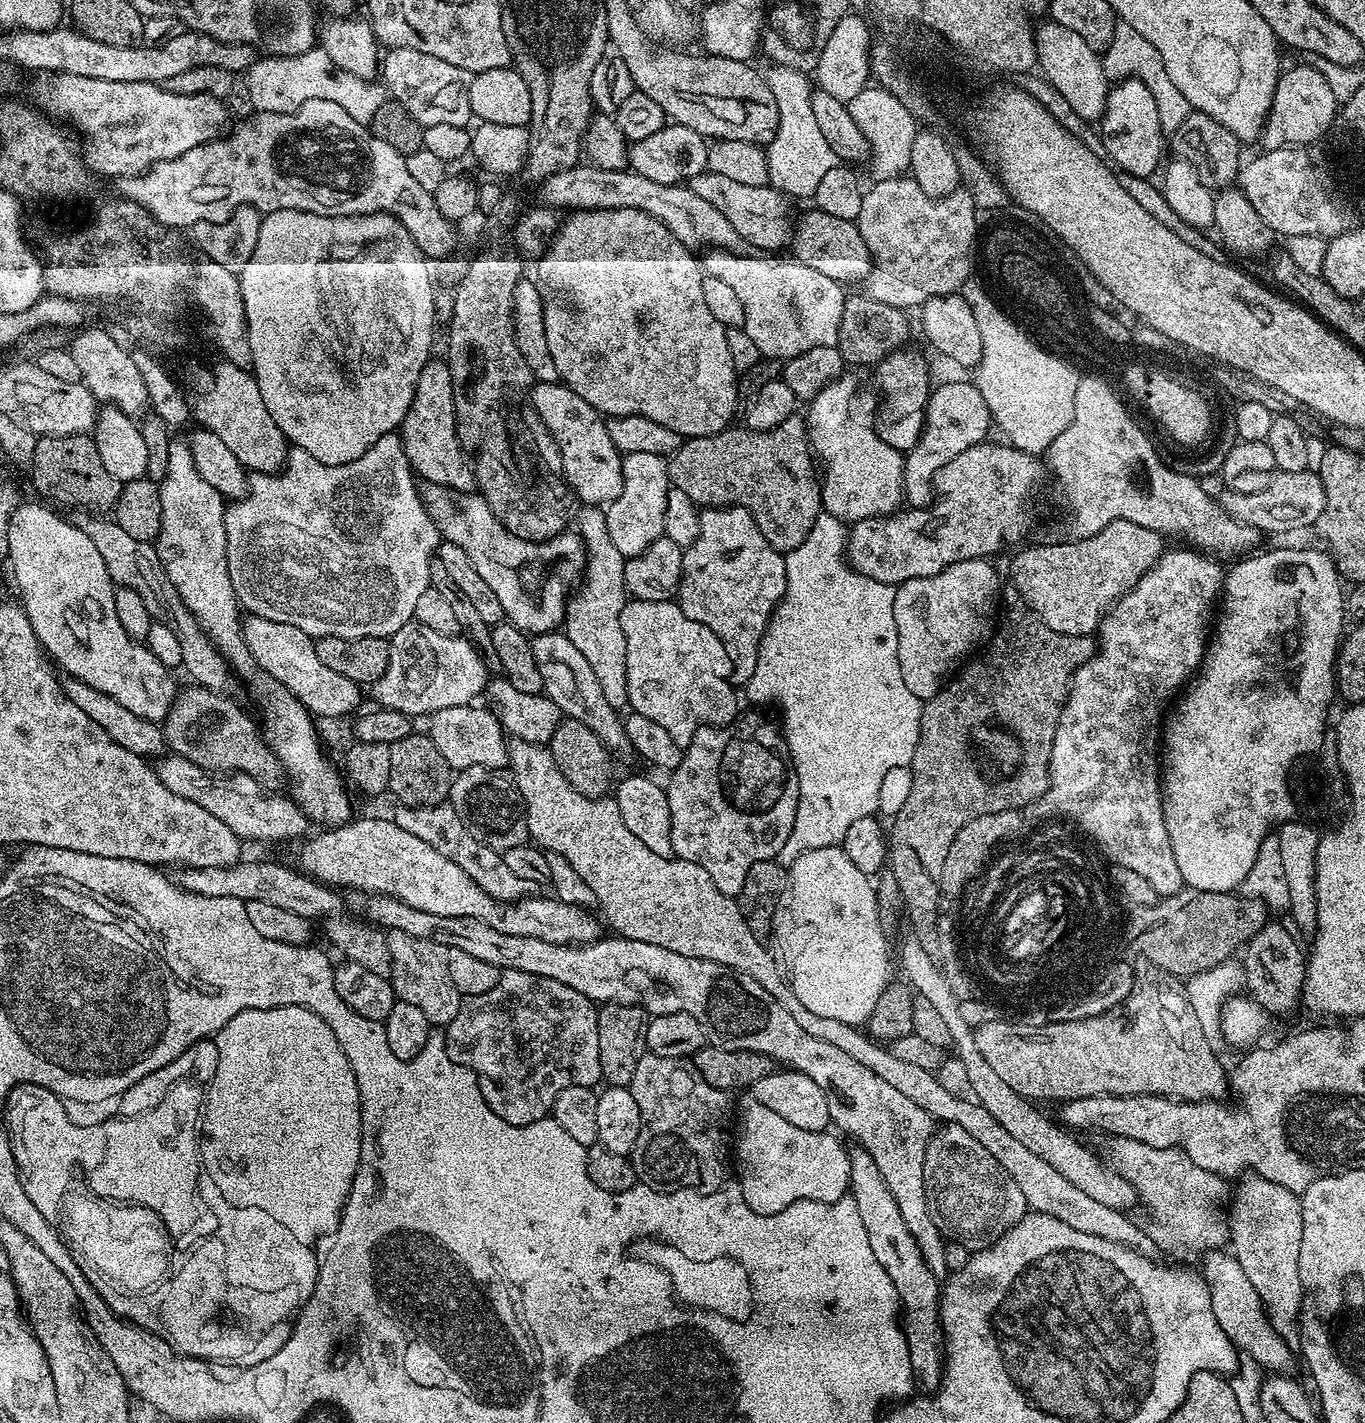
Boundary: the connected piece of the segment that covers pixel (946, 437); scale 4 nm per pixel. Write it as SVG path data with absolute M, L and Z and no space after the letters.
M952 380L949 384L940 384L931 389L928 406L922 413L923 428L917 442L906 452L904 458L904 495L907 503L912 506L928 506L934 500L934 481L938 470L950 462L950 458L958 458L962 450L970 450L970 446L985 443L988 427L993 427L994 421L986 406L986 398L976 388L975 383L964 380Z

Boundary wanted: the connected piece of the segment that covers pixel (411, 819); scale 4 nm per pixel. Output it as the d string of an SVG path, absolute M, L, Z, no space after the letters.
M445 802L435 804L432 808L409 808L407 806L397 807L394 819L402 830L407 830L410 834L418 834L422 842L438 850L438 854L444 854L450 862L454 862L466 870L466 874L480 889L490 895L497 902L511 902L513 900L523 900L535 893L538 886L534 882L526 882L518 878L518 874L513 874L510 866L506 866L503 855L488 848L458 818L458 814L452 809L451 803Z

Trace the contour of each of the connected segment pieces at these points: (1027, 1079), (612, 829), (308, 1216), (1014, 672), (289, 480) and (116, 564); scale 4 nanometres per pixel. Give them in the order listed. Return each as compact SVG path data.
M1137 959L1136 961L1136 979L1133 982L1133 988L1120 1004L1114 1005L1113 1008L1106 1010L1094 1017L1082 1018L1078 1021L1058 1022L1057 1024L1040 1025L1037 1028L1030 1025L1015 1024L1014 1021L990 1021L982 1026L975 1028L976 1045L982 1057L991 1069L995 1071L1010 1086L1011 1090L1018 1095L1027 1097L1032 1102L1038 1100L1077 1100L1087 1096L1167 1096L1169 1098L1179 1098L1185 1102L1195 1102L1198 1100L1220 1100L1224 1095L1230 1092L1230 1076L1220 1065L1220 1060L1216 1057L1216 1052L1212 1049L1213 1041L1210 1039L1207 1031L1196 1028L1201 1027L1200 1015L1196 1013L1196 1006L1190 1002L1185 985L1177 977L1173 976L1165 969L1160 969L1152 965L1149 960Z
M513 739L508 745L508 764L524 800L529 837L541 849L566 858L582 874L582 882L594 890L596 904L604 911L603 919L612 923L615 933L674 950L674 954L686 954L686 958L702 958L750 974L782 1010L792 1012L798 994L788 985L777 957L764 949L765 941L750 934L739 903L722 894L702 866L659 856L642 846L622 822L615 799L595 800L578 794L566 782L547 747Z
M283 1004L277 1008L251 1008L234 1014L214 1039L218 1046L218 1070L214 1070L214 1078L208 1084L208 1144L204 1144L204 1160L208 1160L208 1168L212 1168L212 1176L216 1176L216 1184L230 1192L234 1186L234 1190L242 1192L240 1198L234 1200L259 1205L277 1215L279 1222L299 1240L316 1241L325 1233L335 1233L360 1165L360 1095L356 1075L346 1054L342 1054L342 1046L338 1046L338 1038L334 1038L334 1030L330 1030L318 1014L297 1004Z
M1008 586L1003 589L1002 608L1002 620L1004 616L1005 624L1001 628L999 625L995 629L994 635L991 637L991 640L993 639L992 645L988 649L985 647L963 671L953 675L948 683L944 685L943 690L938 694L934 694L934 698L923 701L920 710L920 733L918 734L918 742L916 743L916 749L912 755L910 765L912 777L914 778L914 786L910 788L910 795L906 798L902 810L898 810L898 814L891 817L890 820L890 835L888 836L889 853L887 857L887 861L890 863L890 871L894 873L900 887L902 908L903 911L908 911L908 920L912 923L913 934L916 935L913 936L915 943L920 944L922 950L926 950L926 954L930 954L934 958L941 955L938 932L939 878L942 875L942 866L945 865L946 854L949 853L950 846L953 845L955 834L966 822L981 817L982 814L995 814L999 811L1014 811L1016 809L1023 810L1028 804L1039 801L1047 793L1048 767L1050 766L1050 758L1052 757L1054 734L1060 721L1060 711L1064 709L1064 703L1068 700L1068 690L1072 687L1072 674L1078 671L1096 653L1097 649L1092 636L1067 636L1066 634L1058 634L1054 630L1050 630L1050 626L1046 626L1046 622L1042 622L1042 618L1038 618L1036 611L1025 602L1014 587Z
M387 432L366 454L362 454L354 462L346 462L338 466L330 466L318 462L306 450L292 448L285 460L283 469L275 474L257 472L247 477L248 491L240 500L231 501L224 509L226 522L226 562L230 570L230 582L234 586L234 594L245 613L270 618L270 622L286 622L290 626L298 626L308 636L337 636L338 638L366 638L367 636L383 636L391 638L402 626L406 626L416 614L418 598L426 594L430 584L430 564L437 555L442 543L440 532L430 518L428 507L420 496L417 477L408 464L404 453L403 439L396 432Z
M80 514L74 523L83 530L86 538L94 542L98 554L102 554L102 562L106 562L106 570L110 574L116 588L134 590L146 602L146 610L150 610L153 621L170 626L174 634L178 634L178 642L182 642L182 668L193 676L195 683L211 692L224 694L234 681L234 673L228 666L228 660L214 646L214 642L202 630L202 626L194 618L194 614L182 602L178 590L170 582L168 576L162 575L160 559L156 553L155 543L138 542L131 534L126 534L115 519L101 518L96 514Z

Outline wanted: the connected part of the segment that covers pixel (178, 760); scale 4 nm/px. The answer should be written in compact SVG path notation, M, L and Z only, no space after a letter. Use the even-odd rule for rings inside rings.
M176 753L161 757L155 769L159 780L172 794L197 803L214 818L220 818L241 841L296 839L299 841L309 835L308 815L297 807L294 800L287 795L275 796L272 793L275 791L265 790L260 781L253 776L247 776L245 772L225 774L216 770L210 773L201 765Z

